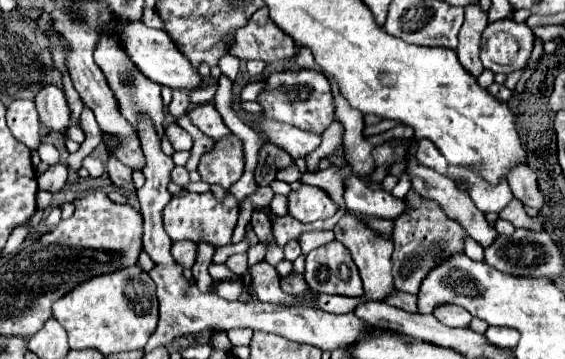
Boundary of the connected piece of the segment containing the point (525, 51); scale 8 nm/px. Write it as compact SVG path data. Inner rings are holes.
M500 19L482 33L480 61L492 73L512 73L524 69L534 47L534 33L526 23Z

